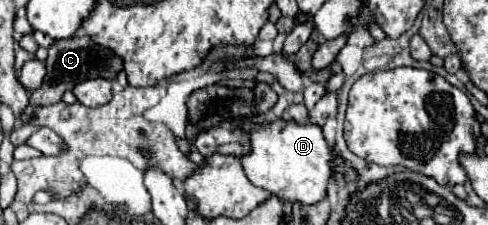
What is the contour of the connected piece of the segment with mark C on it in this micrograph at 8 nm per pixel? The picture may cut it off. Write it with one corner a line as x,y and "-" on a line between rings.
78,34
70,40
56,40
52,44
52,48
48,50
48,60
44,62
46,66
46,76
44,82
38,90
34,90
30,94
30,108
26,108
26,114
22,116
22,120
26,122
32,114
32,106
40,104
40,106
50,106
62,100
62,94
66,90
72,90
76,84
80,84
82,80
88,78
106,78
106,80
114,80
116,74
120,70
124,70
124,60
120,56
116,56
112,50
98,46
90,36
86,34

